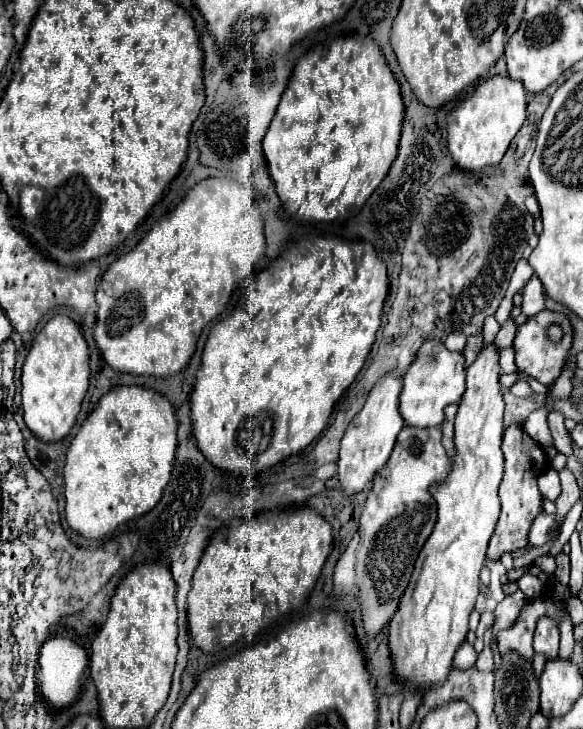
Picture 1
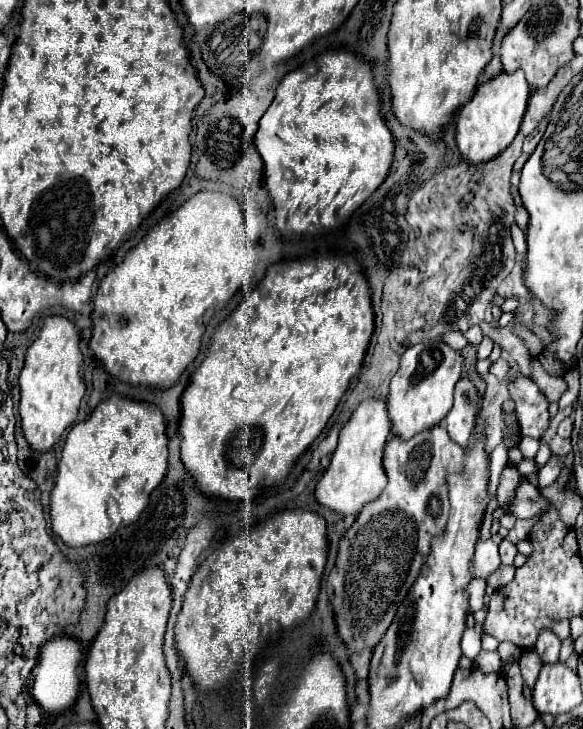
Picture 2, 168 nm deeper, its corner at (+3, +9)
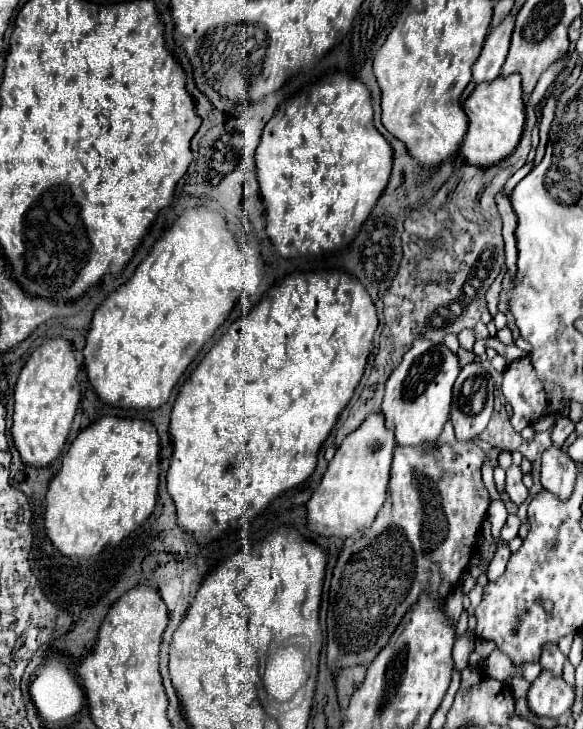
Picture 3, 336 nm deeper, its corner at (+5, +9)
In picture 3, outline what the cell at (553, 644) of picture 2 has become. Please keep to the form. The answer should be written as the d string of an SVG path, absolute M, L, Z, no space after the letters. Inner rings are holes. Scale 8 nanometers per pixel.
M548 644L542 648L542 654L540 654L540 666L544 670L550 670L552 674L562 674L562 666L564 666L564 660L566 656L558 650L558 646L554 644Z

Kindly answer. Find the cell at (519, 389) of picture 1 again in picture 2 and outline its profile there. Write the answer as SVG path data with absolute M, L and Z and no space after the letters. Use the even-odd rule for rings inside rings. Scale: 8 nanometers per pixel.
M498 358L496 362L492 362L490 366L490 372L494 372L500 380L508 380L508 374L510 374L510 366L504 358Z

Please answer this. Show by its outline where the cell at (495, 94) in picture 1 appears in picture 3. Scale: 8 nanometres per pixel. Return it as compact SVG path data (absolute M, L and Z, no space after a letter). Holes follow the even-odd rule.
M518 74L498 76L494 82L476 84L474 92L464 102L464 112L468 116L468 130L464 134L460 152L474 166L492 166L512 154L518 146L522 130L524 130L524 94L522 94L522 78Z

